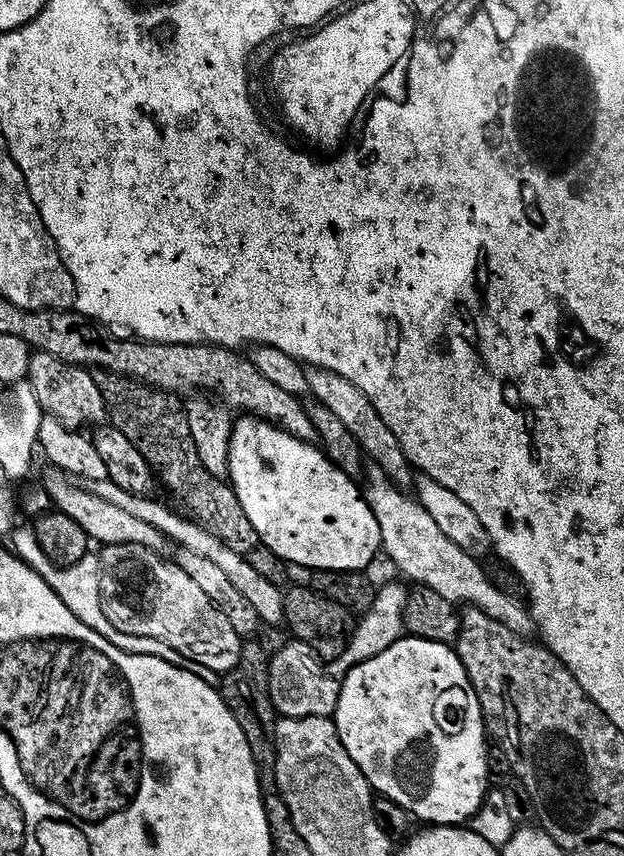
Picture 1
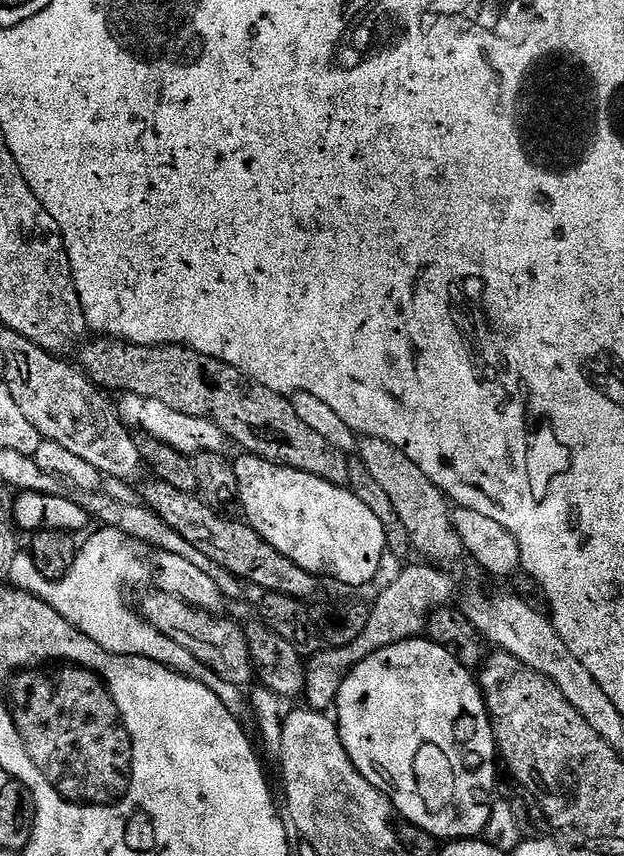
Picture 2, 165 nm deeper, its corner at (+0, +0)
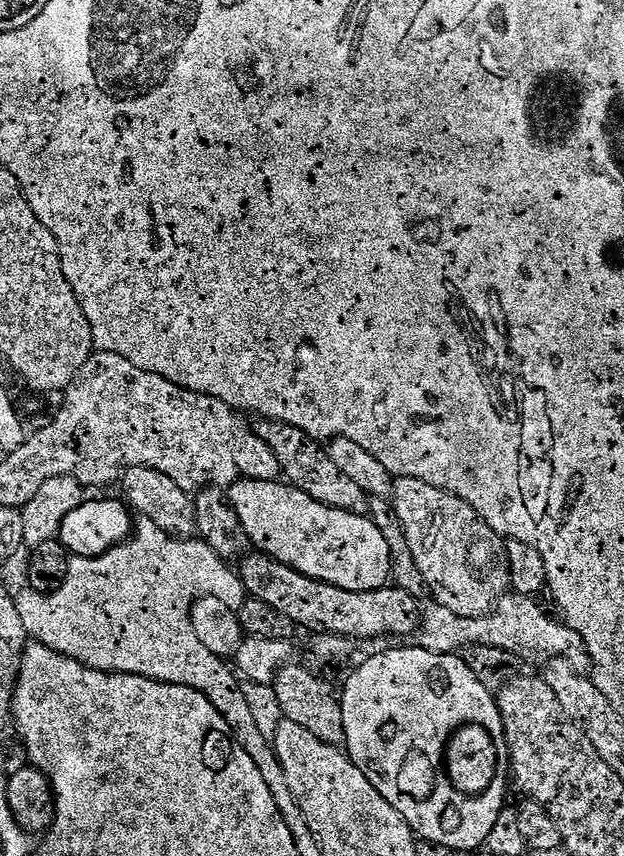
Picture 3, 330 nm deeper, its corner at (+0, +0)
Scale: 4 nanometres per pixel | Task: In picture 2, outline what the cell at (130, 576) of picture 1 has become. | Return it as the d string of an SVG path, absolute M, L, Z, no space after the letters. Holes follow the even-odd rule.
M152 590L152 593L145 598L142 615L166 638L170 638L170 642L178 642L178 646L182 646L182 650L194 654L194 658L198 658L198 662L202 662L210 670L214 670L214 674L218 674L218 678L222 678L222 682L244 686L248 679L253 679L252 655L241 625L231 624L228 620L216 620L220 618L200 612L186 602L159 590Z

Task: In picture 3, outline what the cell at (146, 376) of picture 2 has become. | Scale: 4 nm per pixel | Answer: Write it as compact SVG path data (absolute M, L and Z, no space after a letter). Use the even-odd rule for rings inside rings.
M260 418L255 421L254 427L258 438L262 438L262 442L266 442L266 446L270 446L270 450L274 450L274 458L278 458L281 473L295 487L310 494L310 498L331 508L353 512L359 516L369 515L370 497L368 493L362 490L362 486L358 486L358 482L353 482L347 474L342 474L342 470L338 470L338 466L334 466L334 462L330 462L321 441L298 430L298 426L290 426L280 420Z

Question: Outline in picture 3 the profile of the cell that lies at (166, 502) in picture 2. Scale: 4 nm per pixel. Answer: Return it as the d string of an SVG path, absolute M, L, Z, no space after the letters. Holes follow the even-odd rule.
M249 551L238 568L245 593L251 599L274 606L278 614L286 614L293 625L309 628L309 633L342 634L351 640L376 640L379 636L408 636L421 627L421 601L399 586L385 586L378 590L355 592L330 586L321 580L306 578L298 570L270 558L264 552Z

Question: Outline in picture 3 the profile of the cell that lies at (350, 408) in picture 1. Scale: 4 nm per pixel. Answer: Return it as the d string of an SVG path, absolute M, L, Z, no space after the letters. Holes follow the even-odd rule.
M397 476L390 503L396 509L414 562L421 570L424 582L428 584L431 599L436 599L433 601L437 605L454 610L454 614L464 618L478 618L489 616L495 610L497 602L509 595L512 572L505 537L499 536L462 498L458 498L453 492L430 486L418 478Z

